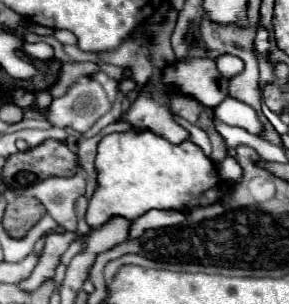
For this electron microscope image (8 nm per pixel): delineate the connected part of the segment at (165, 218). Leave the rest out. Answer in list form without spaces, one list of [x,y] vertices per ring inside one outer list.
[[[149,209],[147,213],[143,213],[143,217],[135,219],[135,223],[131,225],[131,231],[129,231],[129,239],[139,237],[141,231],[145,231],[145,229],[171,227],[171,225],[179,225],[183,221],[185,221],[185,215],[181,211],[173,211],[173,209]]]

